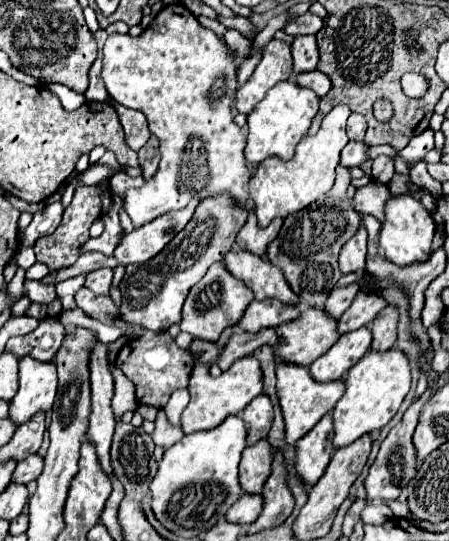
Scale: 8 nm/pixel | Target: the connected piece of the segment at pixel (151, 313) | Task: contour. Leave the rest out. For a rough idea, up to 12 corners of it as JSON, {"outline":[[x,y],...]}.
{"outline":[[231,197],[203,199],[159,255],[127,265],[121,317],[181,321],[189,289],[245,225]]}

